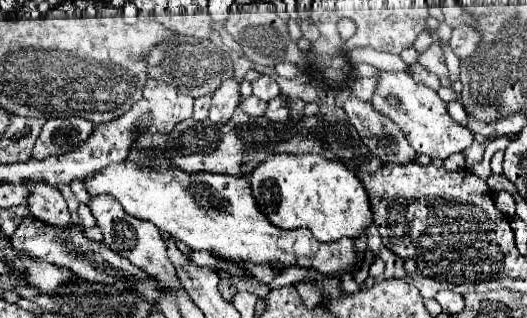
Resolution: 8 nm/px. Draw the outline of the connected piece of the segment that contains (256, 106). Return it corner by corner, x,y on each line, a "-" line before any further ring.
250,96
250,98
246,98
246,100
240,102
240,108
242,108
242,112
246,112
248,116
264,116
264,112
266,112
266,102
258,100
256,96

